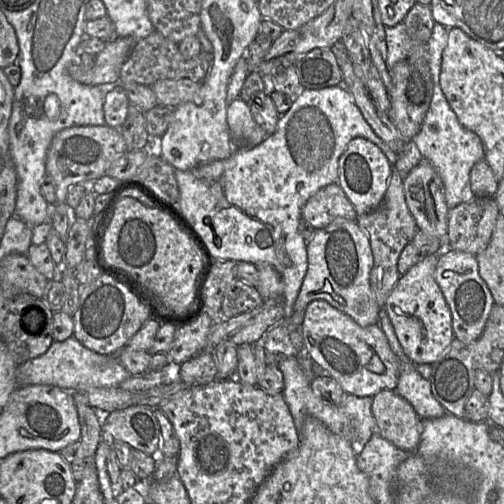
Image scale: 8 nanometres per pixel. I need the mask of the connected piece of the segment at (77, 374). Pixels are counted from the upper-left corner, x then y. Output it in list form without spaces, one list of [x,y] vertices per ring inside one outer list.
[[[73,335],[68,339],[52,342],[43,355],[27,360],[17,366],[16,381],[18,387],[25,385],[57,386],[66,392],[86,392],[94,388],[119,387],[130,376],[116,354],[99,354],[83,346]]]

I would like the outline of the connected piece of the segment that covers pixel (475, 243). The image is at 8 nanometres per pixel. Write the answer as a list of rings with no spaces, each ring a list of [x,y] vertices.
[[[474,197],[470,202],[449,209],[447,214],[448,248],[474,256],[478,255],[488,246],[499,214],[494,197]]]

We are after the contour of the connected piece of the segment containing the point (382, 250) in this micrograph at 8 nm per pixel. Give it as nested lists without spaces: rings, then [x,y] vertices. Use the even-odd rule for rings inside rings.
[[[392,169],[387,190],[379,206],[371,212],[359,215],[356,218],[357,224],[369,237],[373,254],[370,285],[380,308],[384,308],[387,298],[401,276],[397,269],[399,256],[404,247],[411,243],[417,230],[419,230],[406,205],[403,180],[397,171]]]

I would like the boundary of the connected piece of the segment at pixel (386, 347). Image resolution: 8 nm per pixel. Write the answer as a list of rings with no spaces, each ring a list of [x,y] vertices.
[[[313,300],[306,307],[301,333],[305,352],[340,383],[345,393],[373,397],[383,389],[395,390],[401,364],[379,323],[362,327],[327,301]]]

